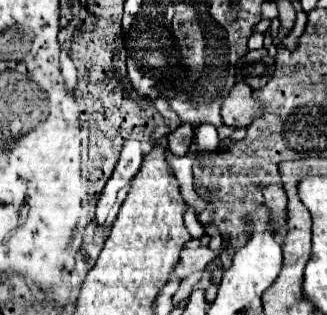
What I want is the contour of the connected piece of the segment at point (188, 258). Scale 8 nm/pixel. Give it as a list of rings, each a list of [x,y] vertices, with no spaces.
[[[199,246],[196,249],[184,247],[180,253],[180,263],[178,263],[178,277],[186,277],[194,271],[204,271],[204,267],[214,261],[220,252],[212,251],[207,246]]]

